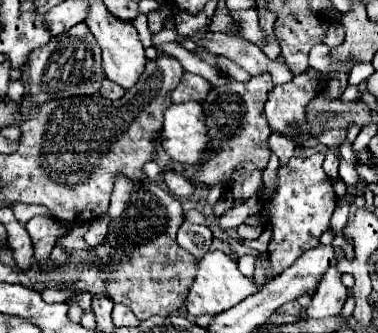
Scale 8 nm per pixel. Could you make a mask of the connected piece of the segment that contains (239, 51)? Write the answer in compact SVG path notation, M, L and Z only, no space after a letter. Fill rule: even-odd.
M194 33L190 39L196 41L198 45L202 45L202 47L206 47L208 51L216 53L216 55L228 57L230 61L240 65L250 75L270 71L274 83L292 81L284 63L270 61L254 43L246 41L244 37L226 35L226 33Z

